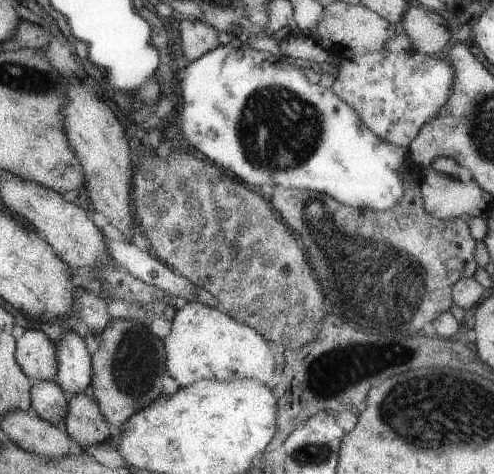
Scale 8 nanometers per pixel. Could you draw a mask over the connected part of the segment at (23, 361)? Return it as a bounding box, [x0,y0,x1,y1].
[16,330,57,381]

